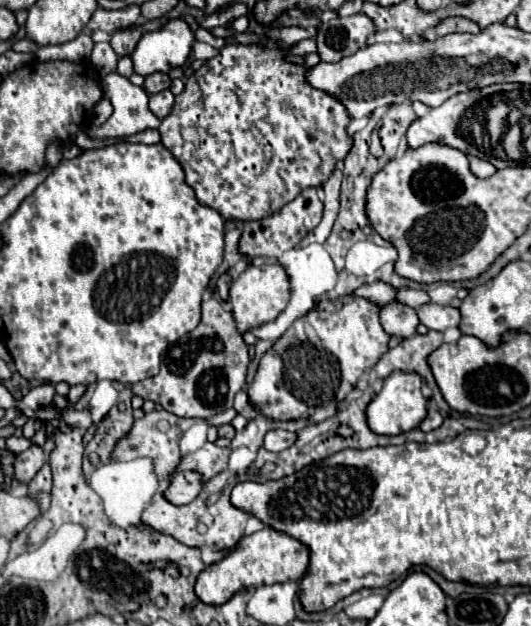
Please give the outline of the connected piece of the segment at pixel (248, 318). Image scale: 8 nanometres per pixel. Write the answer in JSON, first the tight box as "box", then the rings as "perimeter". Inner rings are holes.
{"box":[229,263,289,335],"perimeter":[[[269,263],[261,267],[249,265],[237,281],[233,281],[229,289],[229,299],[233,303],[233,317],[237,323],[239,333],[243,335],[245,331],[251,331],[263,323],[275,321],[279,313],[285,311],[289,303],[289,279],[285,269],[279,263]]]}

